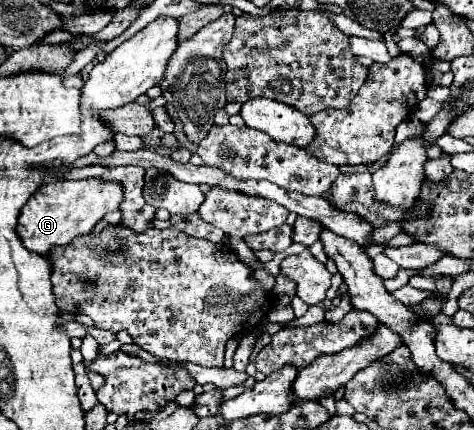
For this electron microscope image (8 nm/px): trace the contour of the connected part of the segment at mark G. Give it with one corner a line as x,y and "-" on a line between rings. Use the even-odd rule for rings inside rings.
102,179
60,181
42,185
22,207
16,231
26,249
38,255
46,255
52,247
70,245
74,237
90,233
106,213
118,209
122,197
124,193
118,183
106,183

